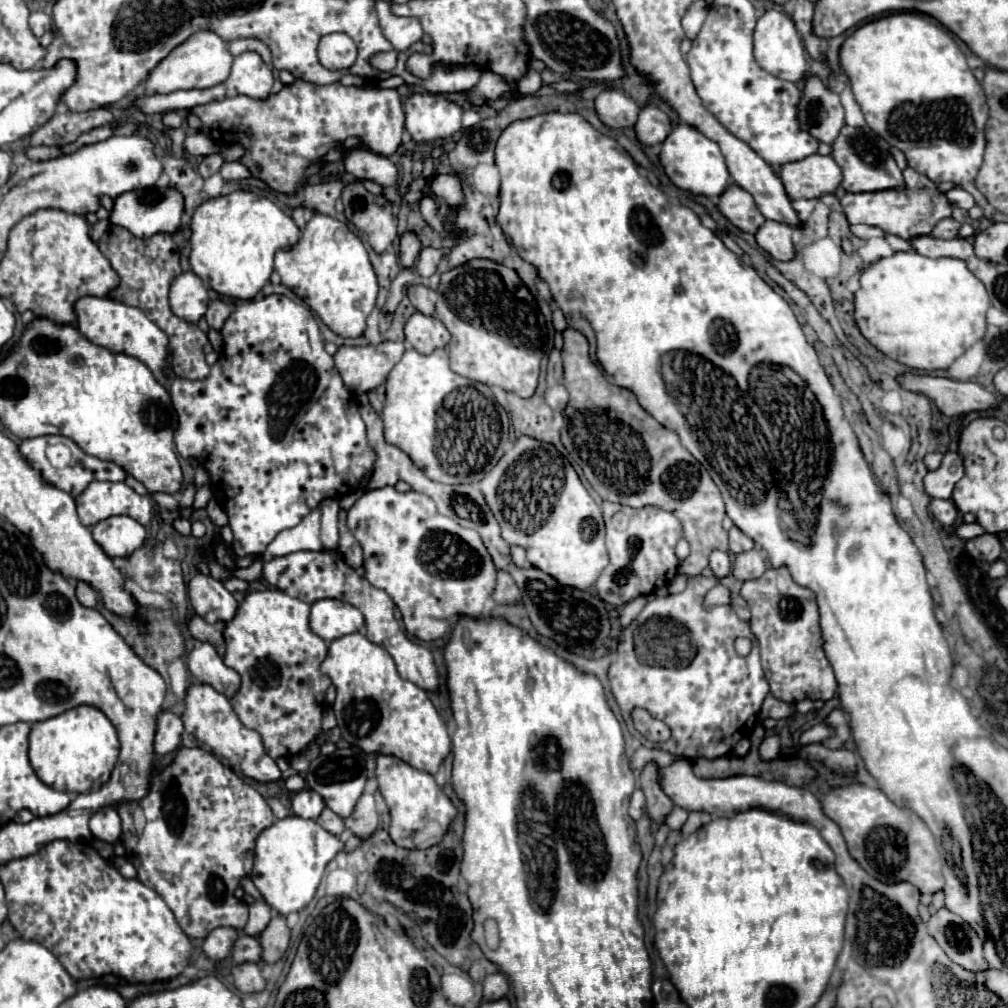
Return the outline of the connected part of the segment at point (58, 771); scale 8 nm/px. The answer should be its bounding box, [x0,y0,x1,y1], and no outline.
[28,706,118,792]

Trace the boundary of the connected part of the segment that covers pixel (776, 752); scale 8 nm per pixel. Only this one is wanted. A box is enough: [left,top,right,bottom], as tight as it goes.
[758,736,780,760]

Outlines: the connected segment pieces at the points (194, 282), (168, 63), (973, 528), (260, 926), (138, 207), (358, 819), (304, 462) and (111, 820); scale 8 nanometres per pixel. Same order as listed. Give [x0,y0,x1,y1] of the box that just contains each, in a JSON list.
[[170,272,208,324],[144,30,234,96],[954,522,984,540],[244,901,272,936],[110,188,184,238],[344,792,380,840],[170,294,376,556],[90,808,120,842]]

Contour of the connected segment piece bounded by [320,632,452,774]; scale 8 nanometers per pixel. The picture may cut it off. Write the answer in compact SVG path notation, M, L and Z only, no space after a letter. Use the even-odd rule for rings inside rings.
M360 632L342 636L328 646L328 654L324 662L320 664L320 670L328 674L332 684L336 686L336 702L332 708L334 708L342 738L346 742L362 748L366 754L390 754L408 762L410 766L418 770L424 770L430 774L438 772L440 762L448 756L452 748L446 724L438 716L428 694L416 684L412 684L410 680L402 680L398 676L392 656L382 646L368 642L368 638Z

